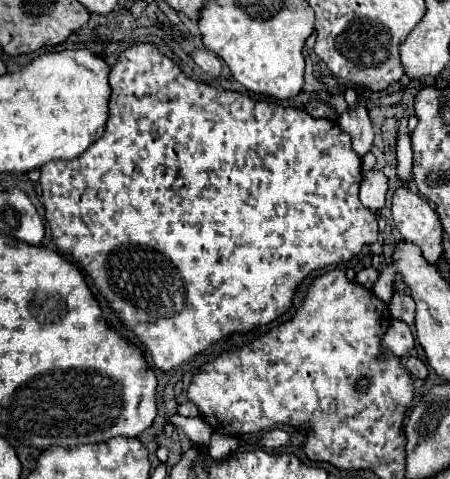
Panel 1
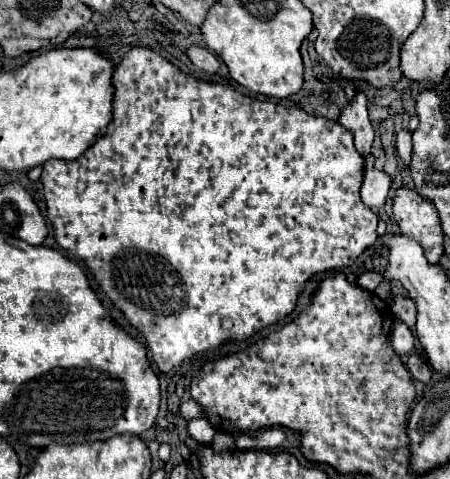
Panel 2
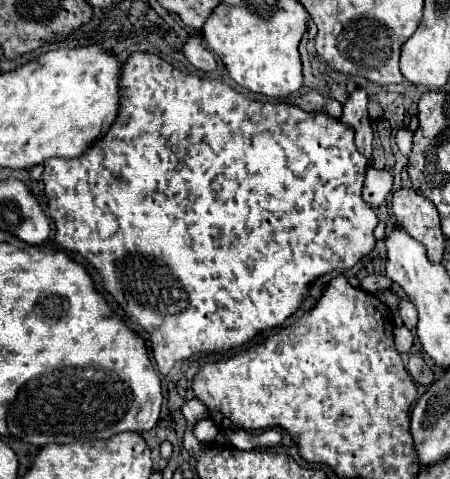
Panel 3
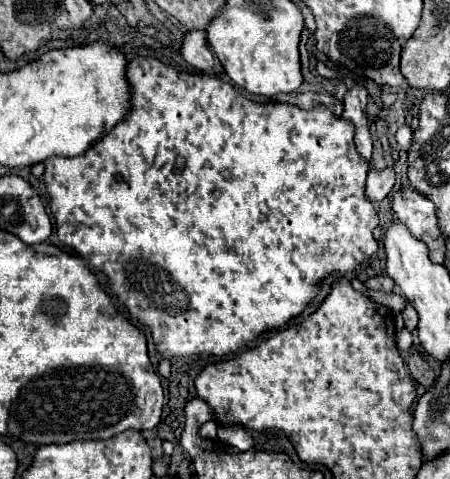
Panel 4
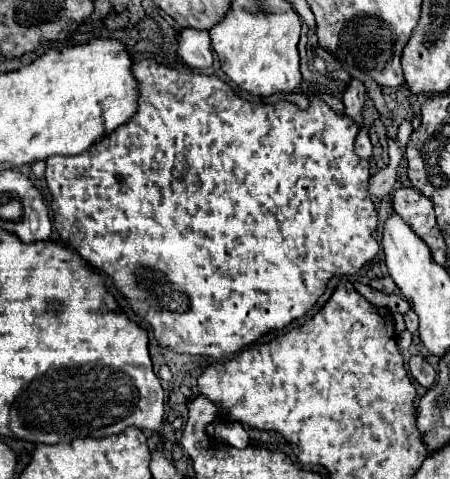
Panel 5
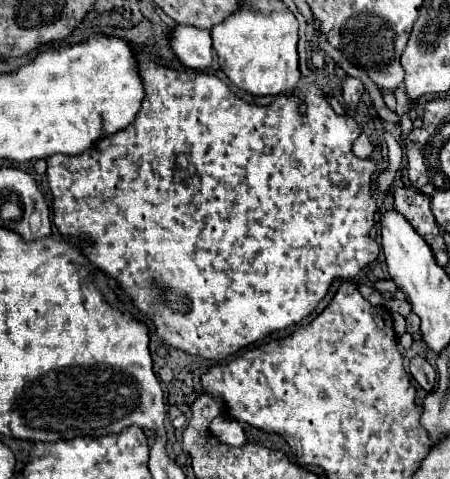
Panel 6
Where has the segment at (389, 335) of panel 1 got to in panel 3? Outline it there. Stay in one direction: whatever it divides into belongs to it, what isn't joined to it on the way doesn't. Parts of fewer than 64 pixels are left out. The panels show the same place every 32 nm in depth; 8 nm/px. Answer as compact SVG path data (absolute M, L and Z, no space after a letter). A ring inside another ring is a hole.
M402 324L402 326L396 326L394 328L394 346L400 354L406 354L414 344L414 336L412 332Z

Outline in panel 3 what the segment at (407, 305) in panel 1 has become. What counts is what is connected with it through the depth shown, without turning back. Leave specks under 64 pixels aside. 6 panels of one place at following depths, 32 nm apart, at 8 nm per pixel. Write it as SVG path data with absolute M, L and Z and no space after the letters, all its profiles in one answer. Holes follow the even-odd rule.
M402 298L400 300L400 304L398 304L398 314L400 314L400 318L402 318L402 322L410 328L410 330L414 330L414 326L416 326L416 320L418 320L418 316L416 316L416 308L414 308L414 304L408 300L408 298Z

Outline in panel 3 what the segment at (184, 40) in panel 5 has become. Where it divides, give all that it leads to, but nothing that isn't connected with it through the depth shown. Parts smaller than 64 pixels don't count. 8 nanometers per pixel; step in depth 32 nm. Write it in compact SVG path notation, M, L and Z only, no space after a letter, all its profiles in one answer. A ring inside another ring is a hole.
M192 38L186 46L184 46L184 54L186 58L202 72L214 72L216 70L216 58L214 54L200 44L198 38Z

